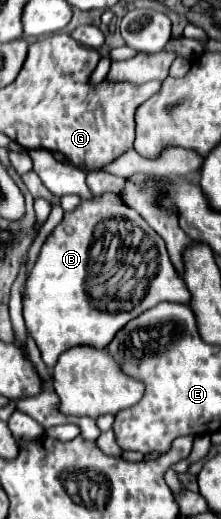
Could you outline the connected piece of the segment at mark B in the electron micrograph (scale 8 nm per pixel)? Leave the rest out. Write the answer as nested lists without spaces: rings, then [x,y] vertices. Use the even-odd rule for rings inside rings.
[[[104,193],[94,197],[94,201],[82,201],[74,211],[64,213],[60,225],[56,225],[48,235],[28,275],[22,307],[26,329],[36,341],[42,361],[48,369],[52,369],[58,355],[66,349],[76,345],[96,345],[100,349],[106,347],[116,331],[122,329],[130,319],[162,301],[190,301],[190,291],[176,269],[172,269],[164,239],[140,217],[140,213],[124,205],[120,195]]]

